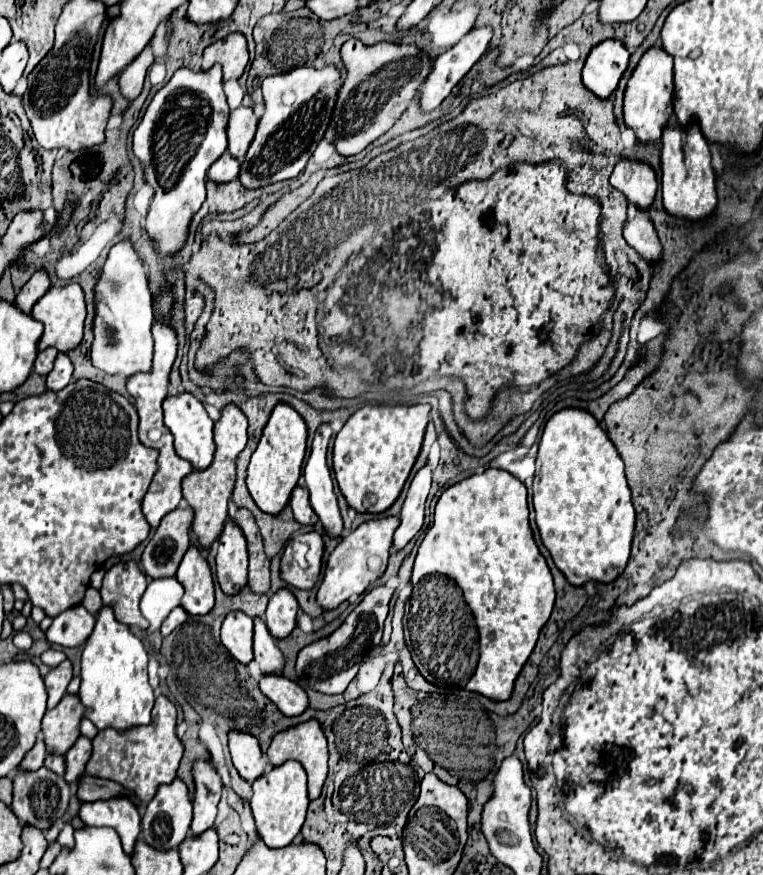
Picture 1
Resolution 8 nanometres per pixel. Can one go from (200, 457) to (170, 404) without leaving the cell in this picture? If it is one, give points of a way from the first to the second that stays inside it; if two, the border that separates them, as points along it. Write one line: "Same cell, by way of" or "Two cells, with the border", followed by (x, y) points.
Same cell, by way of (203, 450), (178, 421)

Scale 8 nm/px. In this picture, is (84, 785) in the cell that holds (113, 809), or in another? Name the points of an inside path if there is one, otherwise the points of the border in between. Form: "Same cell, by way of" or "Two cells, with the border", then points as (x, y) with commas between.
Two cells, with the border (83, 803), (97, 802), (98, 800), (111, 800), (123, 797), (130, 799), (132, 801), (132, 804), (134, 804), (134, 806), (137, 806), (141, 810)

